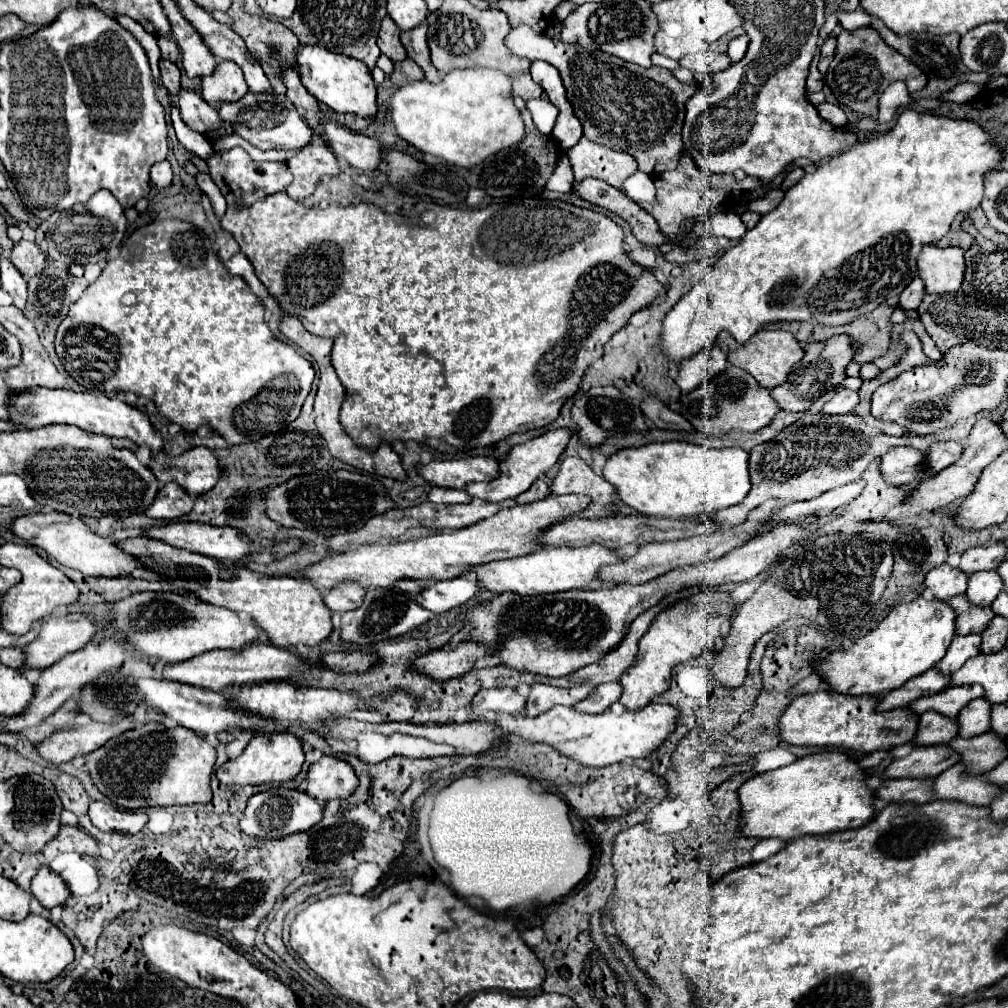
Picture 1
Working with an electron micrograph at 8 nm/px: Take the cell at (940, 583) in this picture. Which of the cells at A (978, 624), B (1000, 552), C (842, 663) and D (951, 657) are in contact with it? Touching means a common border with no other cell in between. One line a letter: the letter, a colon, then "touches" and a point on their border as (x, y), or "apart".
A: touches (956, 595)
B: touches (963, 571)
C: touches (934, 597)
D: apart

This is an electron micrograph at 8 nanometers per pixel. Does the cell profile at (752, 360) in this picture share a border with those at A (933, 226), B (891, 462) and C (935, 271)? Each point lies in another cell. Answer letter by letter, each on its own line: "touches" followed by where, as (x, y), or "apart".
A: touches (736, 339)
B: apart
C: apart

